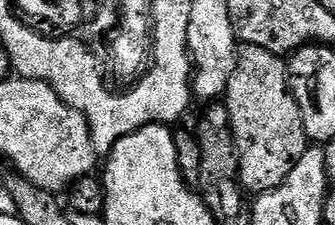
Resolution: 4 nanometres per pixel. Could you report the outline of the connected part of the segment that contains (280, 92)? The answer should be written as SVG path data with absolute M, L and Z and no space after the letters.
M245 48L237 56L234 75L230 75L226 104L240 156L240 183L245 194L259 195L278 187L310 147L306 127L302 127L302 111L288 85L285 58L265 49Z

